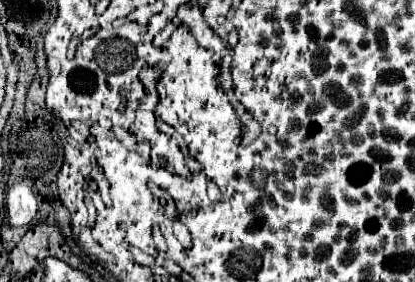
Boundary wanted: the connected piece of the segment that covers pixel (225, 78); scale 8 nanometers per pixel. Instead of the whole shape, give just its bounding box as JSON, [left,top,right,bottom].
[219,58,233,95]

